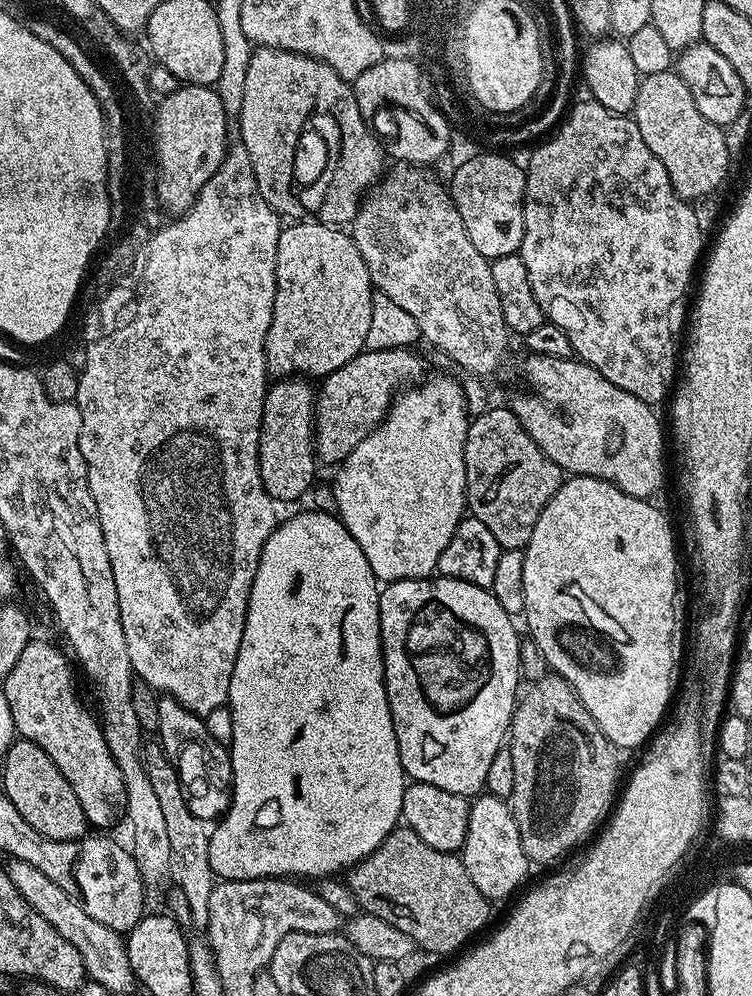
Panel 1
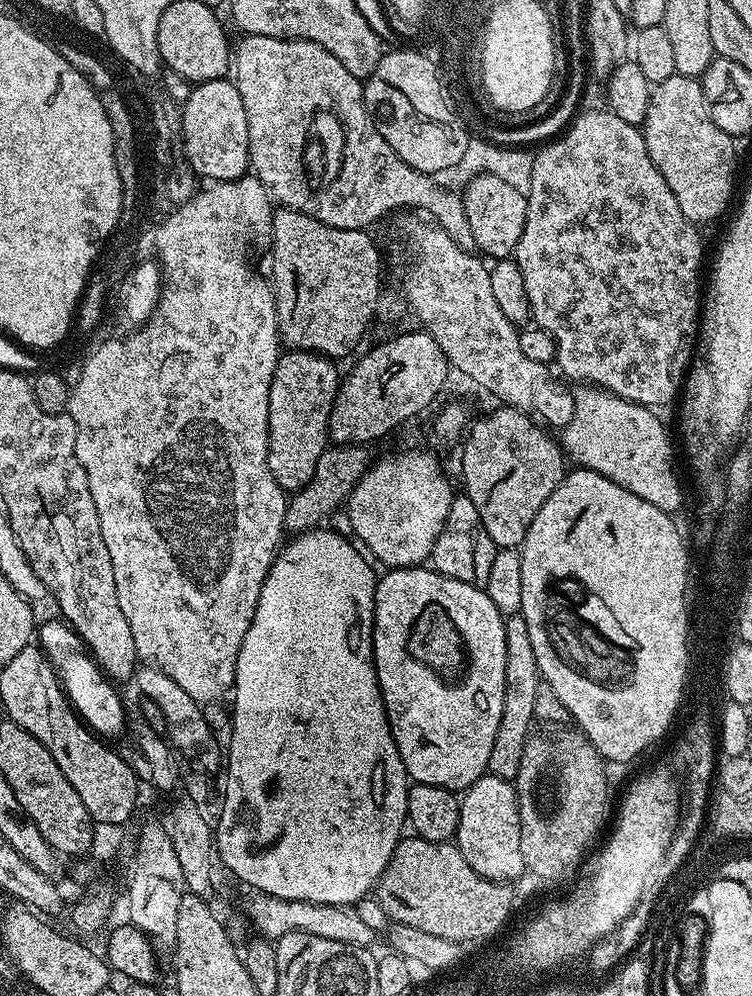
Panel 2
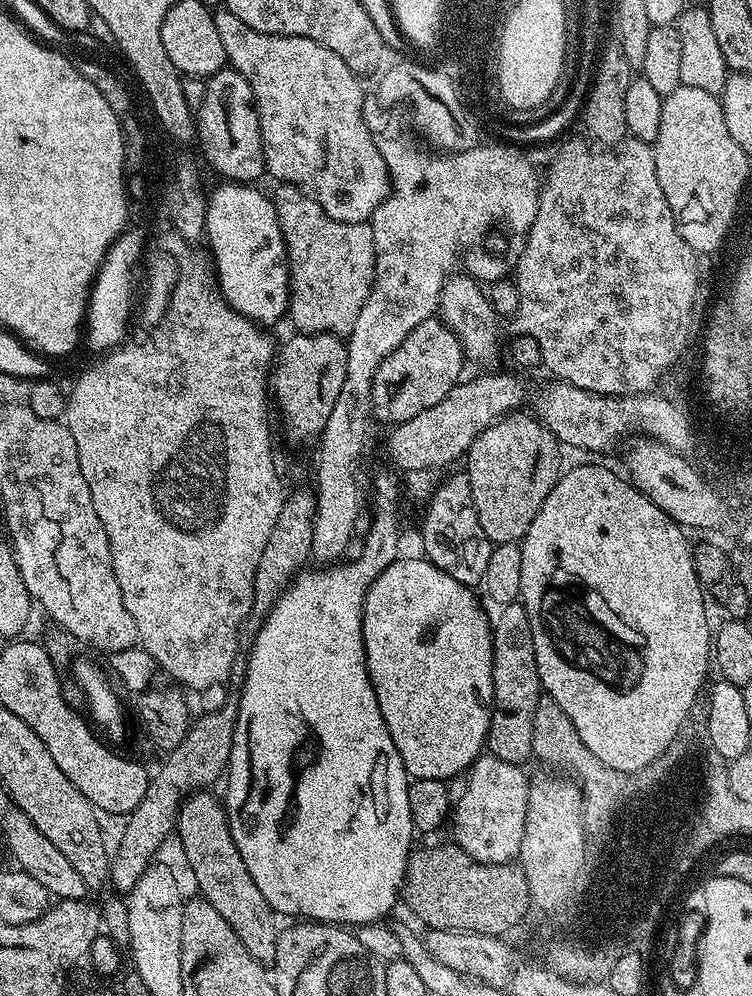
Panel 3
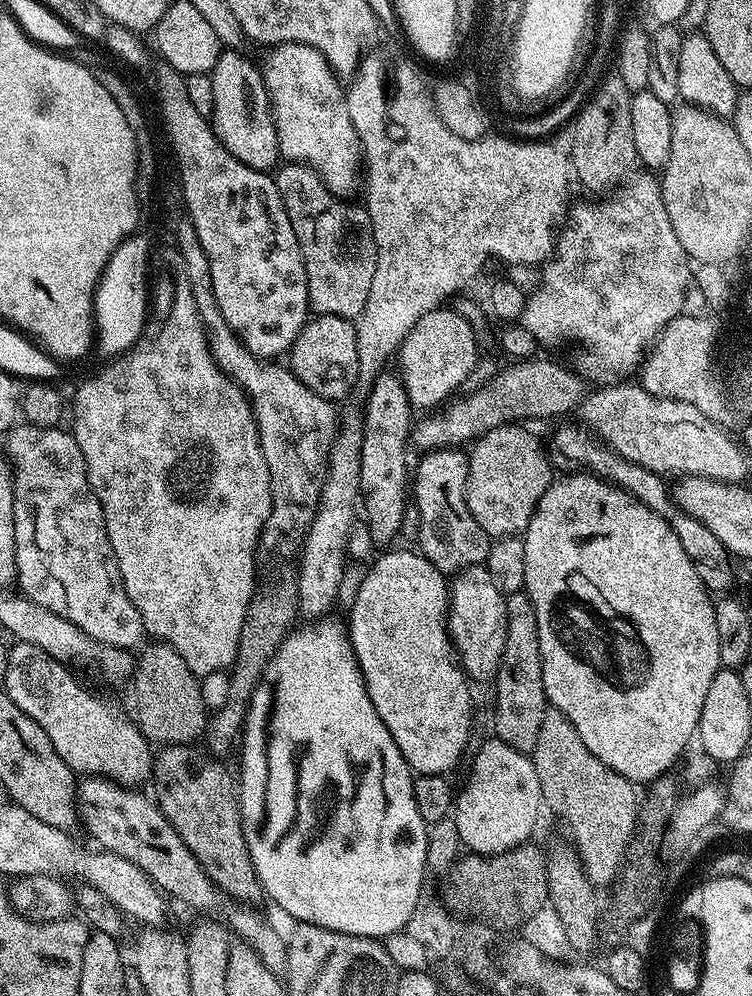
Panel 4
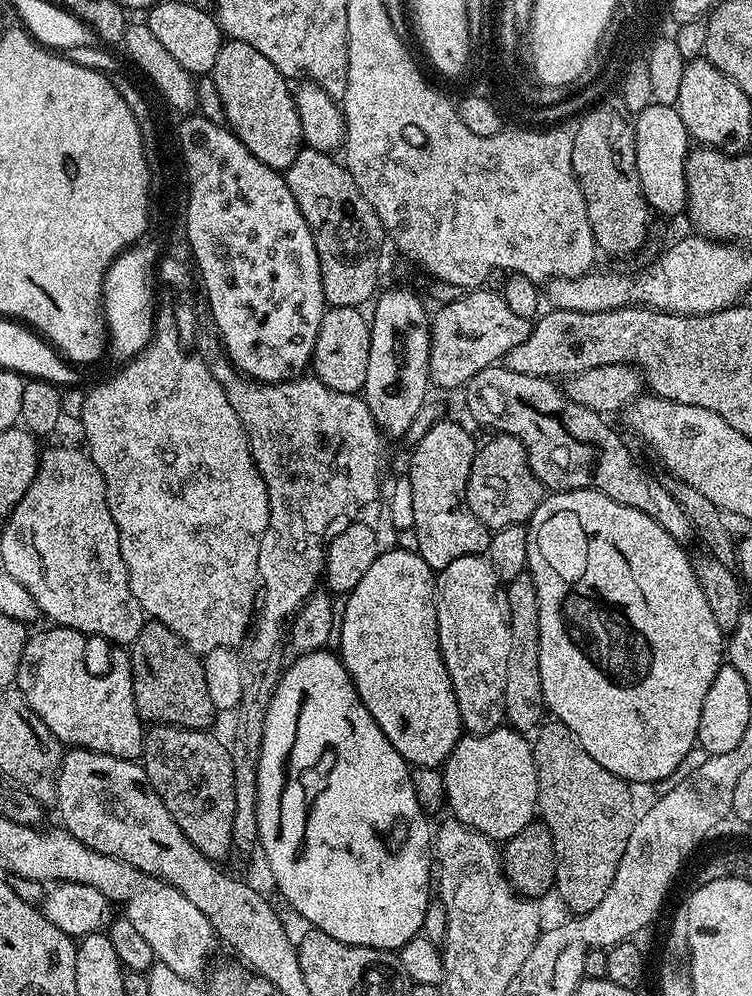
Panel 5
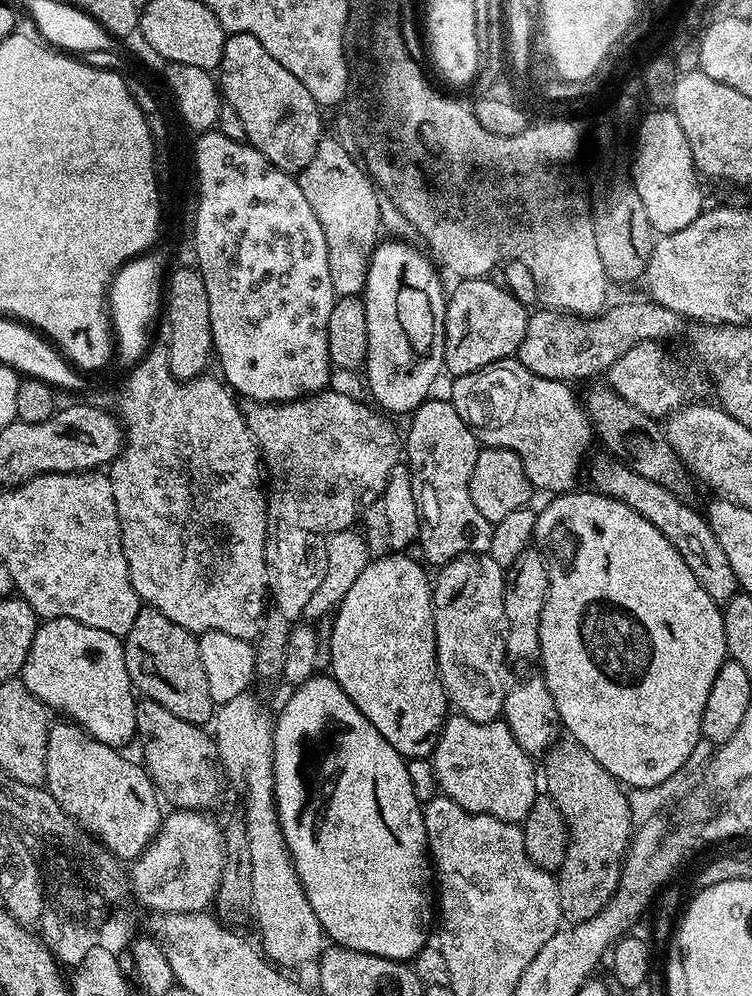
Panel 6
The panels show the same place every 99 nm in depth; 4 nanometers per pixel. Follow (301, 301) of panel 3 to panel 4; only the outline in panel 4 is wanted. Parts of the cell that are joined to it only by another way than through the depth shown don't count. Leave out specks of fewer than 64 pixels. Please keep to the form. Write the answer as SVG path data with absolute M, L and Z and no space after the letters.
M281 163L275 169L274 179L278 194L282 194L286 214L290 214L290 226L294 226L294 234L298 234L298 246L306 262L311 311L355 321L364 313L376 269L374 226L367 208L334 195L308 164Z

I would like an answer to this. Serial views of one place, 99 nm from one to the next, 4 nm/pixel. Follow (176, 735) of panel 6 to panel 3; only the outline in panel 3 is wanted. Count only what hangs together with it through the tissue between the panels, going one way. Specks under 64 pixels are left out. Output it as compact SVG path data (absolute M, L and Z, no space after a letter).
M201 790L193 792L187 800L180 806L180 817L176 819L176 832L180 836L180 844L184 847L184 860L192 867L192 876L196 879L196 884L200 887L199 895L230 922L230 930L238 934L242 946L250 950L250 954L261 964L268 966L276 959L276 938L278 927L276 928L277 913L262 898L262 890L258 890L258 885L254 883L254 878L250 878L250 870L246 870L246 862L242 862L242 854L238 854L238 846L234 846L234 838L230 834L228 825L228 809L216 796L211 796L211 791Z

